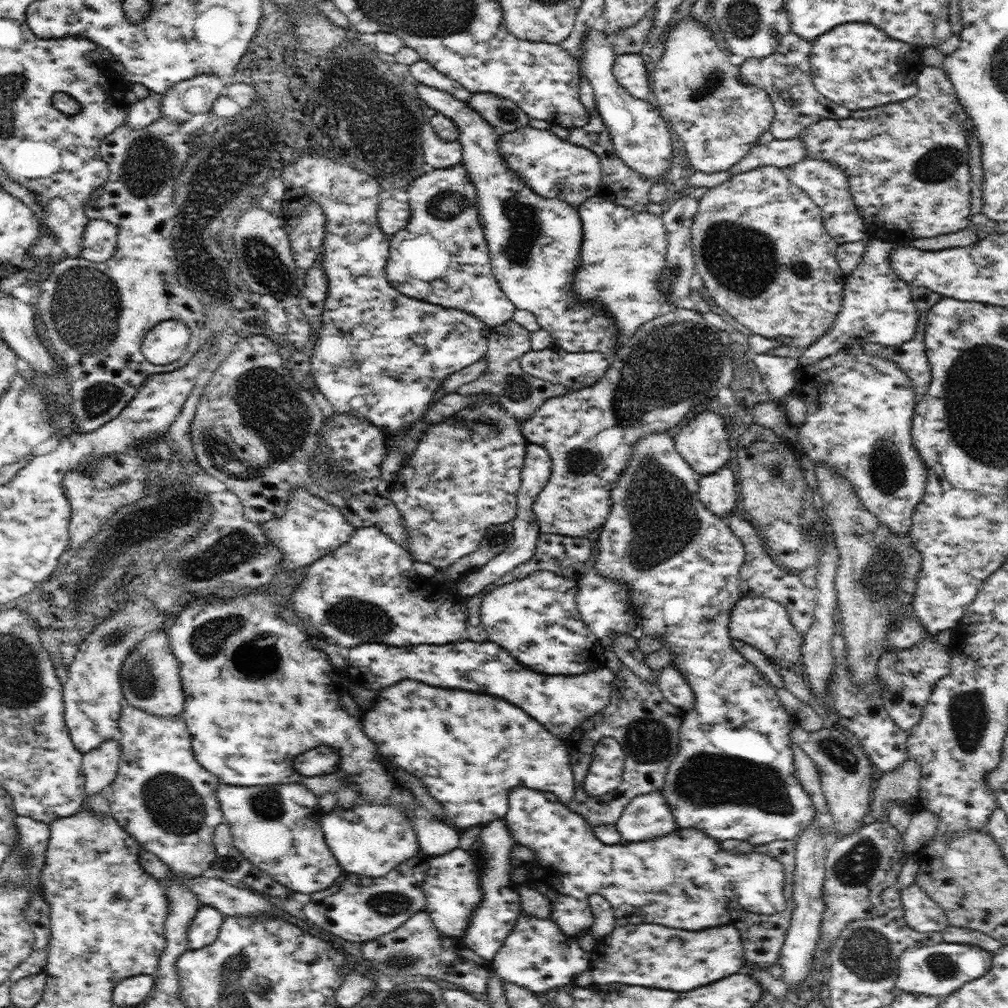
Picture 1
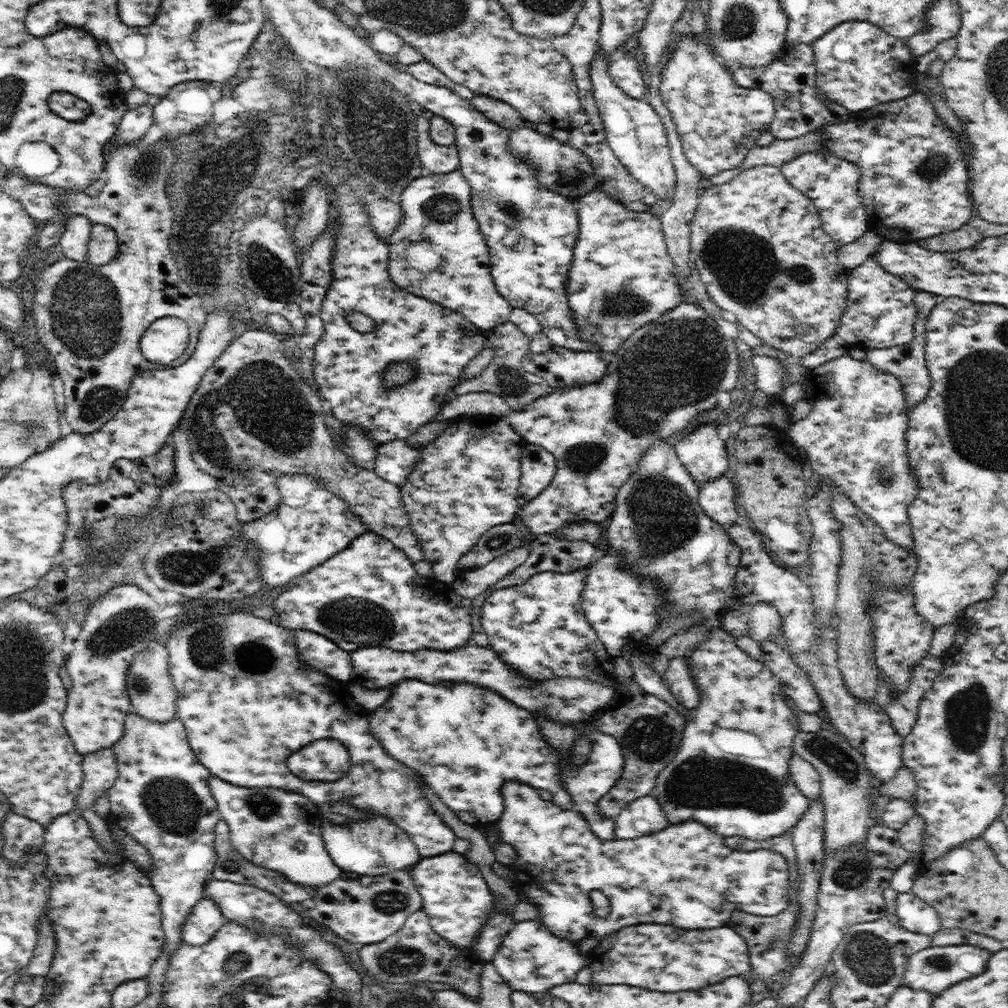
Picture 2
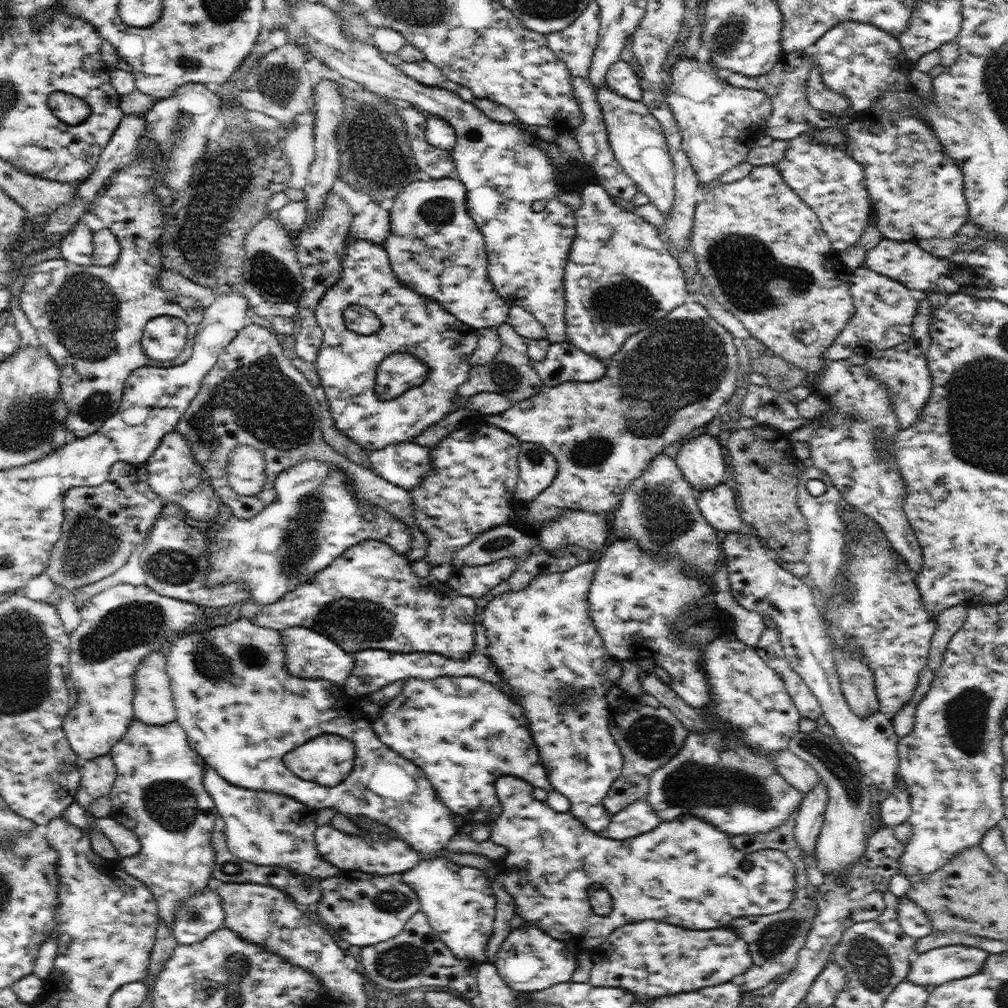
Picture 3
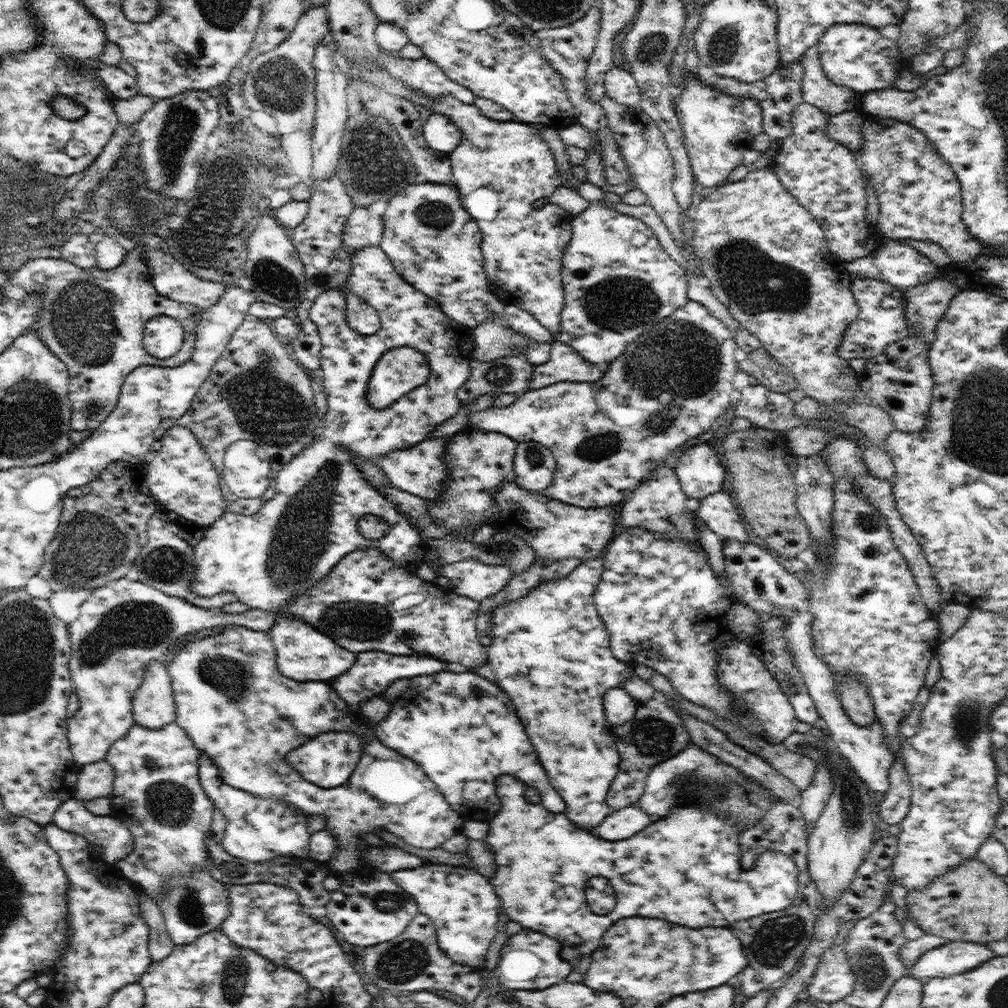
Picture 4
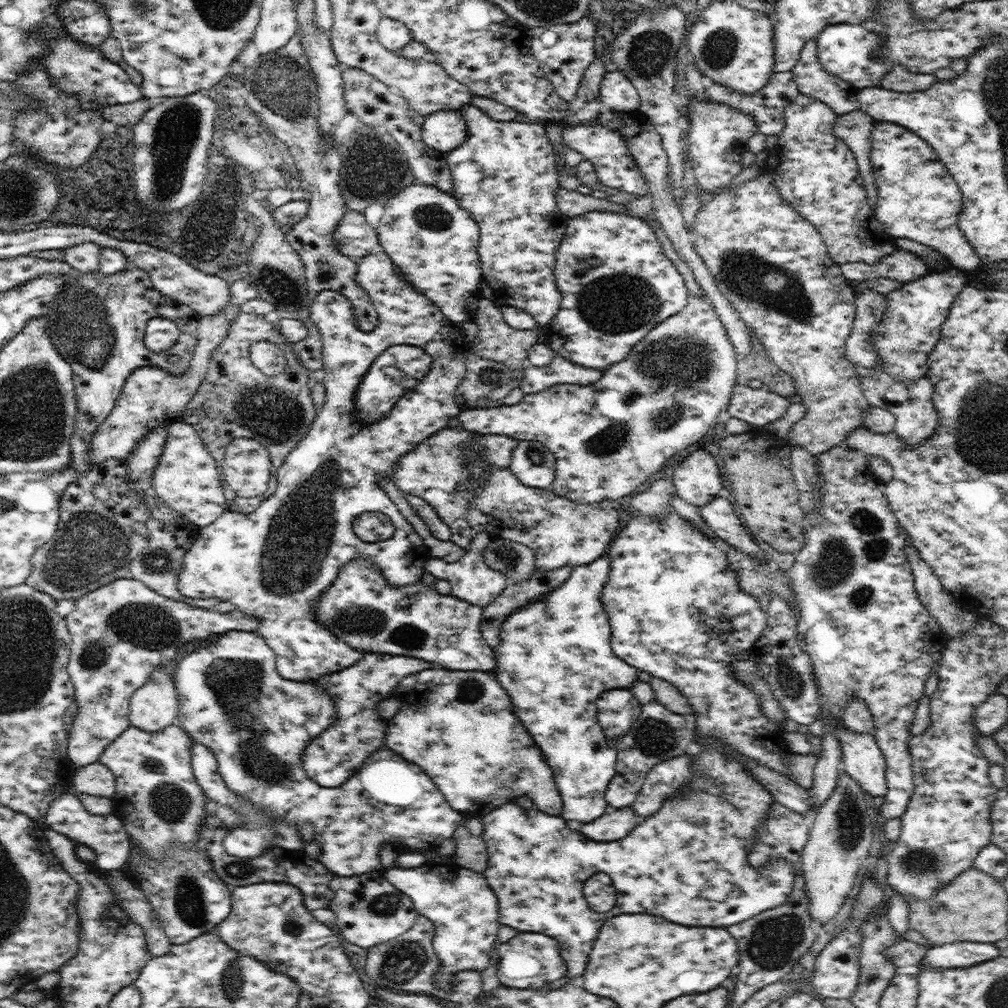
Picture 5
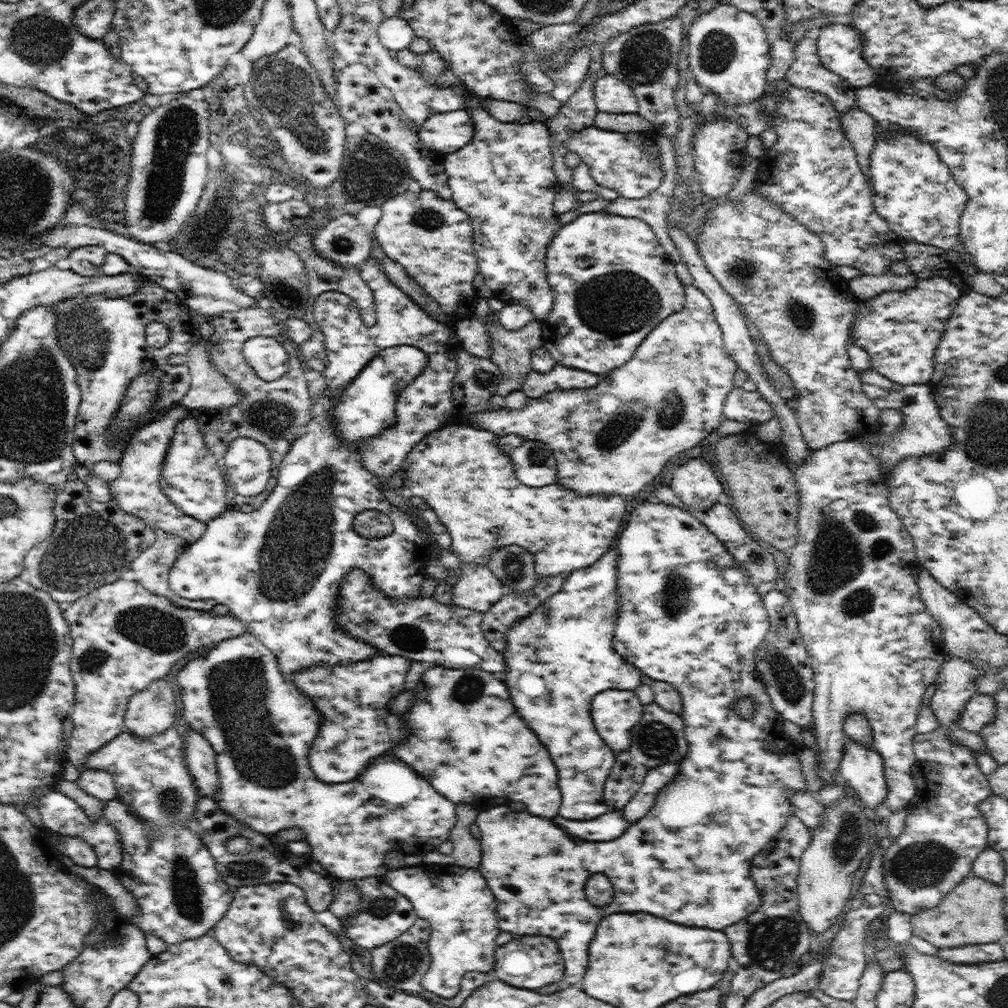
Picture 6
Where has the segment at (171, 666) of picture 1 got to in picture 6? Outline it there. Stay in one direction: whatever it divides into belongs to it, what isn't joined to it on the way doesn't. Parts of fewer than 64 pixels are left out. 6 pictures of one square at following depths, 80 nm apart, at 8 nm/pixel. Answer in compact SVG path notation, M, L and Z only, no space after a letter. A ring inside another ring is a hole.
M166 678L152 680L146 690L130 697L124 730L141 737L163 733L175 724L179 706L179 698Z

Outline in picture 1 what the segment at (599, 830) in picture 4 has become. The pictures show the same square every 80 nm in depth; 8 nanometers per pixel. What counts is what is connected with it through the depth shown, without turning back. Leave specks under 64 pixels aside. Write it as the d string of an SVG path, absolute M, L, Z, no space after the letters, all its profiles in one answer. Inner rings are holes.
M659 790L635 796L615 825L624 842L652 840L679 829L665 796Z

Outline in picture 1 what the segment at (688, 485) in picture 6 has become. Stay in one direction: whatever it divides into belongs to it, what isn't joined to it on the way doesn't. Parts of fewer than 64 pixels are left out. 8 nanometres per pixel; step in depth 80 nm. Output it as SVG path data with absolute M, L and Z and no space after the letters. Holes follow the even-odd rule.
M710 410L698 413L685 425L681 425L680 433L675 436L675 448L688 464L695 470L697 478L718 472L728 464L732 448L730 447L727 424L723 416Z

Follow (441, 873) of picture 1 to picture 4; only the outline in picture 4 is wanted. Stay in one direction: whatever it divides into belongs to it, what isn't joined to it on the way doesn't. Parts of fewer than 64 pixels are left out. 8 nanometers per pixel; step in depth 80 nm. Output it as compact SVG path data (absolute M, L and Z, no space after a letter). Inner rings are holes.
M443 863L390 872L394 882L418 903L419 912L428 916L436 928L440 948L454 961L480 970L486 962L486 951L496 936L501 900L489 878L472 867Z

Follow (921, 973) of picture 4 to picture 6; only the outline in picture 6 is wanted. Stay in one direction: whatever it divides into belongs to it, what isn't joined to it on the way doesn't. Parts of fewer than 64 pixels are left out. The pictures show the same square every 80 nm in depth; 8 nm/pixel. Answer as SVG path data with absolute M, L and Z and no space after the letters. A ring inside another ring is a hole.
M1002 942L942 947L939 948L937 955L942 960L958 964L991 963L1006 959Z

